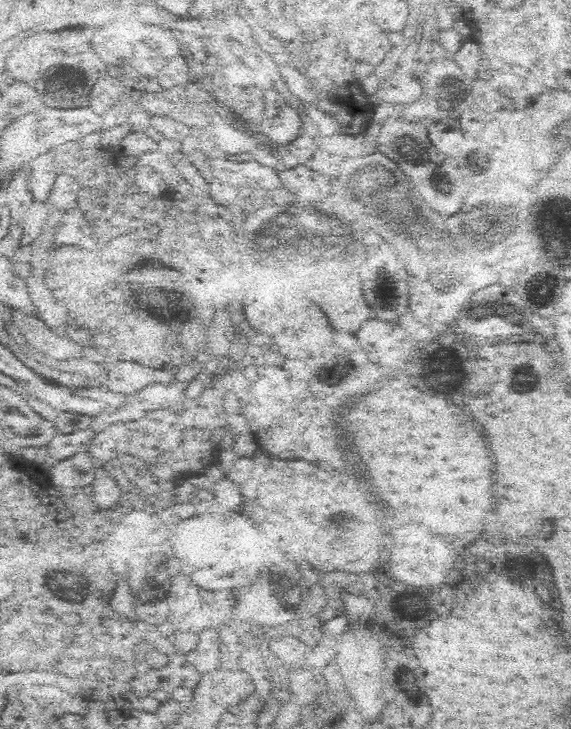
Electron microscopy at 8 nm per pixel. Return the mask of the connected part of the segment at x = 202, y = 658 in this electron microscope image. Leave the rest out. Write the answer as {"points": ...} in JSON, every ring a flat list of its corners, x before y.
{"points":[[206,629,197,635,197,647,194,652,185,654,185,660,201,676,220,668,215,629]]}

